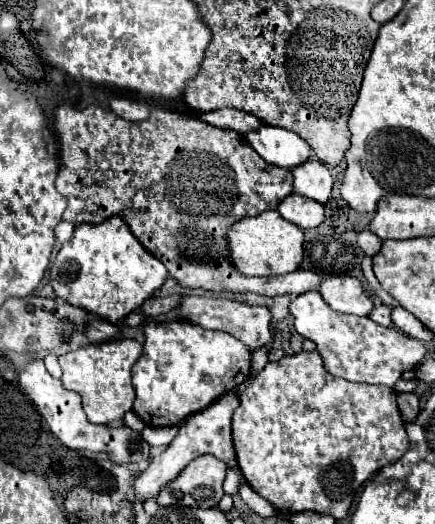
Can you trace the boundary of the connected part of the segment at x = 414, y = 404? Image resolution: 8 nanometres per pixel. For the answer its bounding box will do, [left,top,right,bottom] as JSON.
[397,392,419,422]

